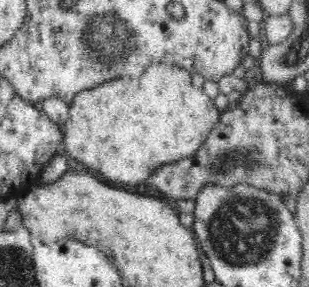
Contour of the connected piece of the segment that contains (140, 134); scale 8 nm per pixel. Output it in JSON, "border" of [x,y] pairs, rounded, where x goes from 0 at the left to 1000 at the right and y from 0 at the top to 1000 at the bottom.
{"border":[[[498,209],[460,282],[375,275],[243,328],[223,366],[223,401],[201,432],[207,516],[191,533],[256,589],[278,582],[317,596],[350,624],[353,641],[453,645],[515,578],[615,551],[667,491],[712,404],[693,355],[660,328],[647,289],[605,240]]]}

